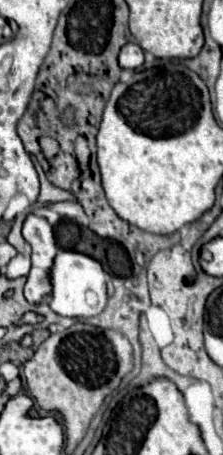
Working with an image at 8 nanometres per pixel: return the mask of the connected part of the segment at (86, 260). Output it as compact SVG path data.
M59 250L55 258L55 268L51 270L51 282L53 282L53 296L49 300L49 306L59 316L91 318L101 314L107 306L107 272L101 268L97 260L81 252Z

